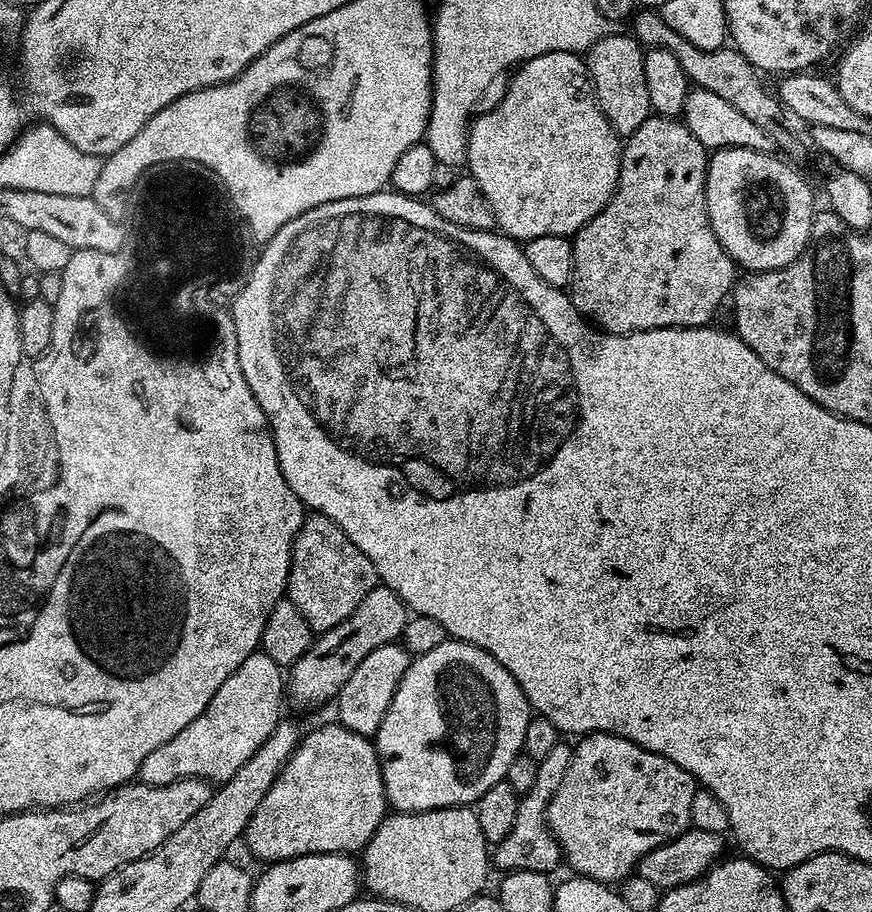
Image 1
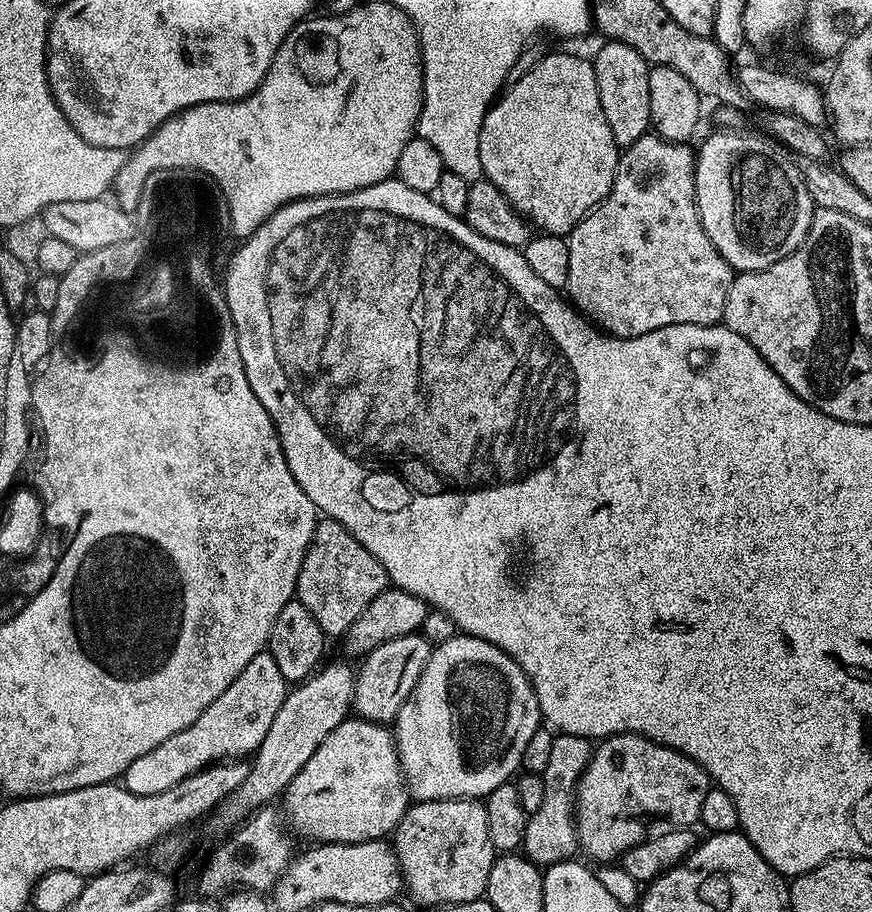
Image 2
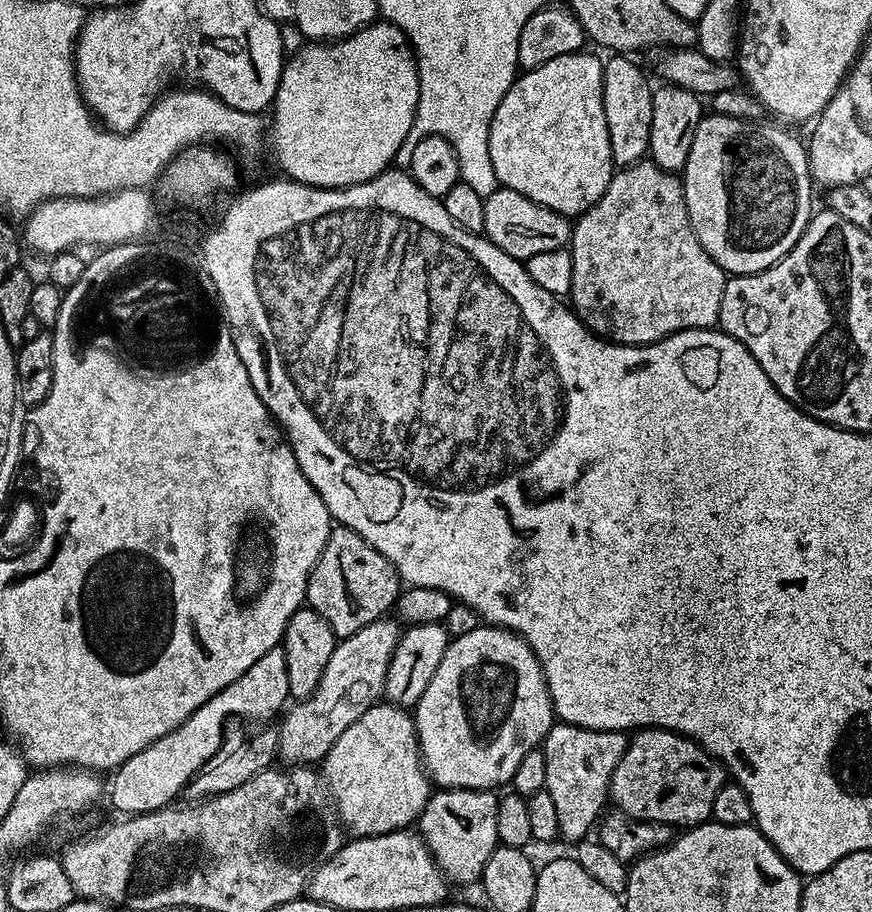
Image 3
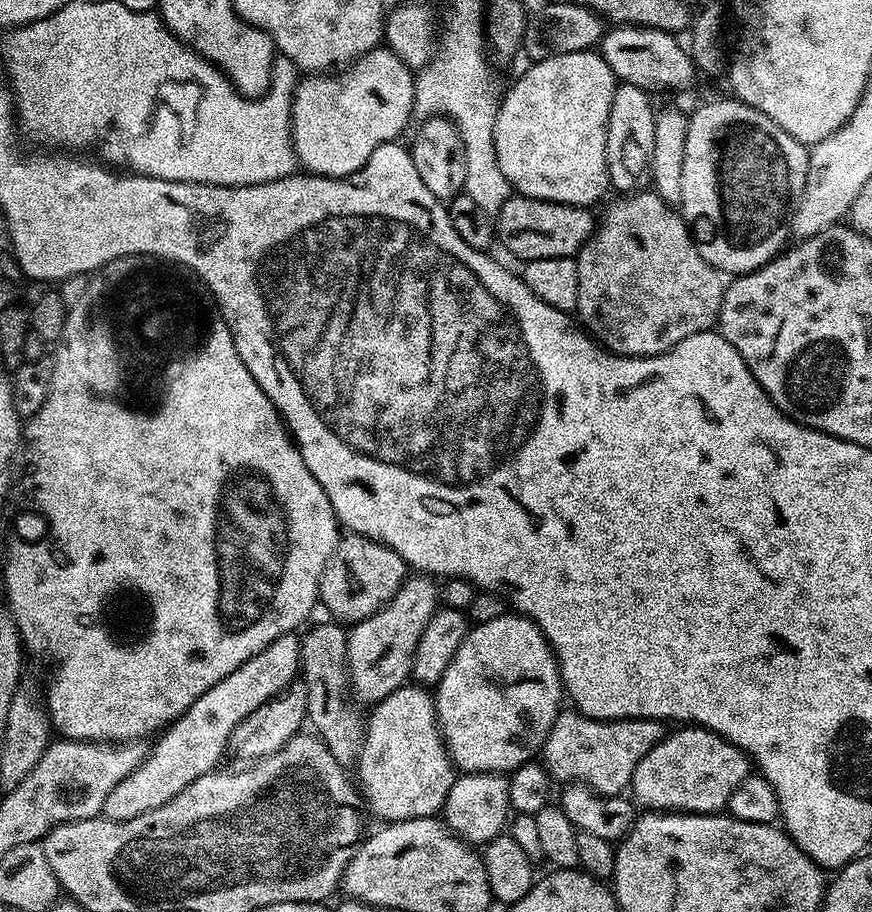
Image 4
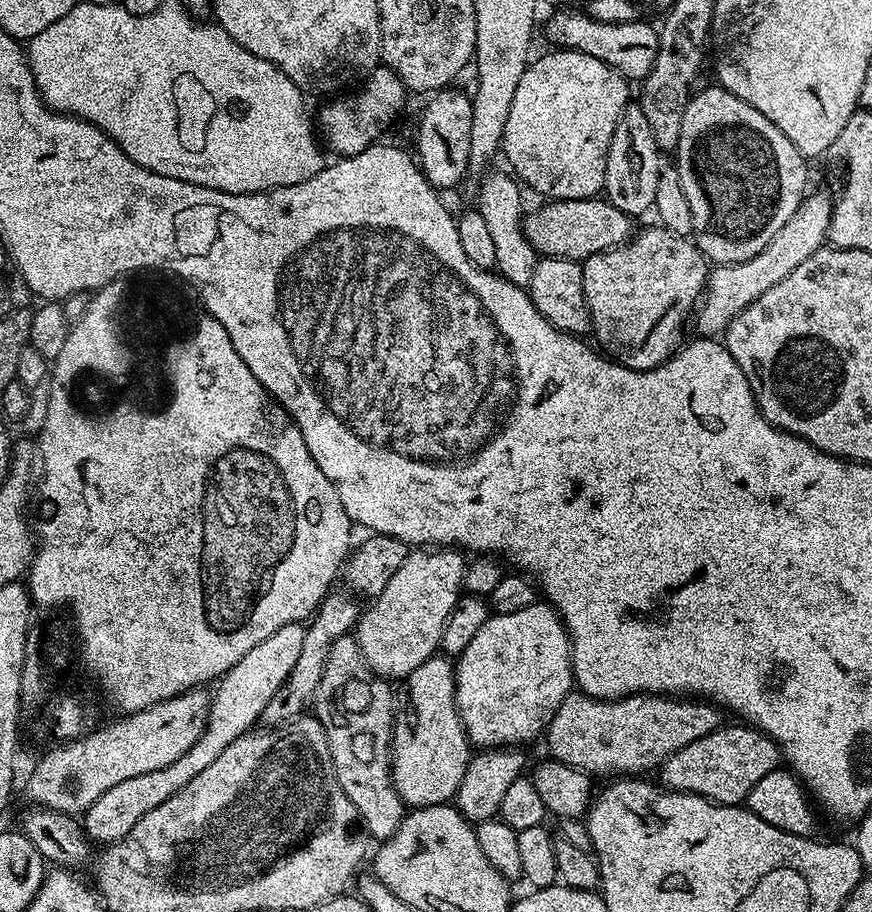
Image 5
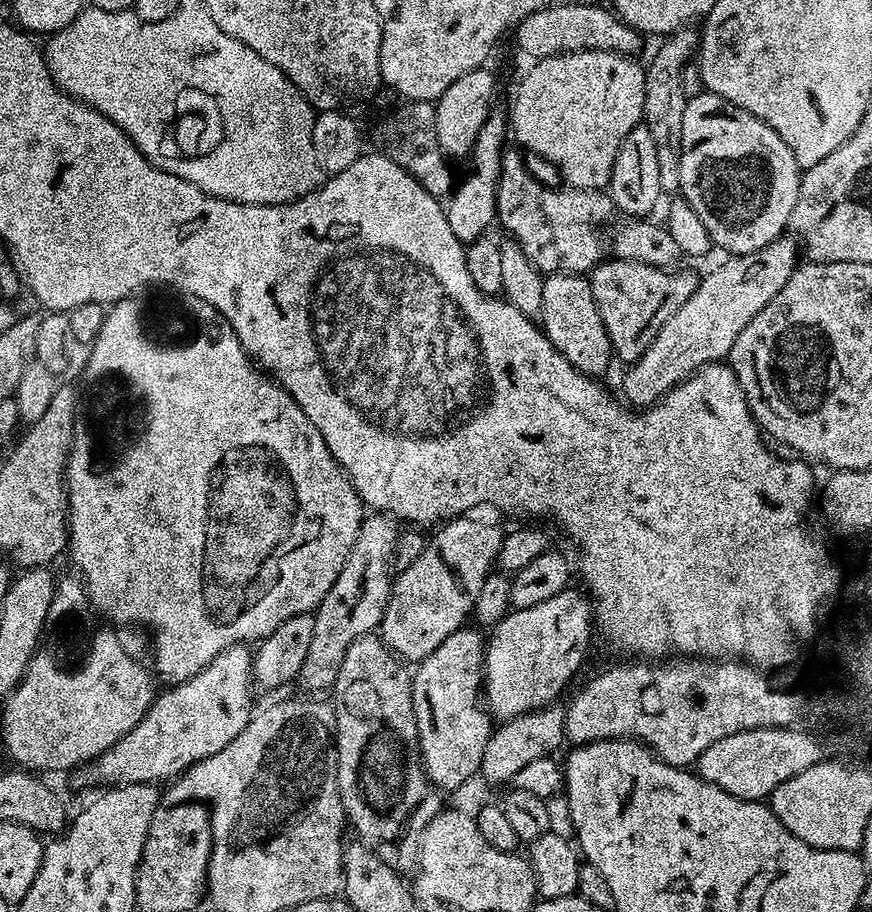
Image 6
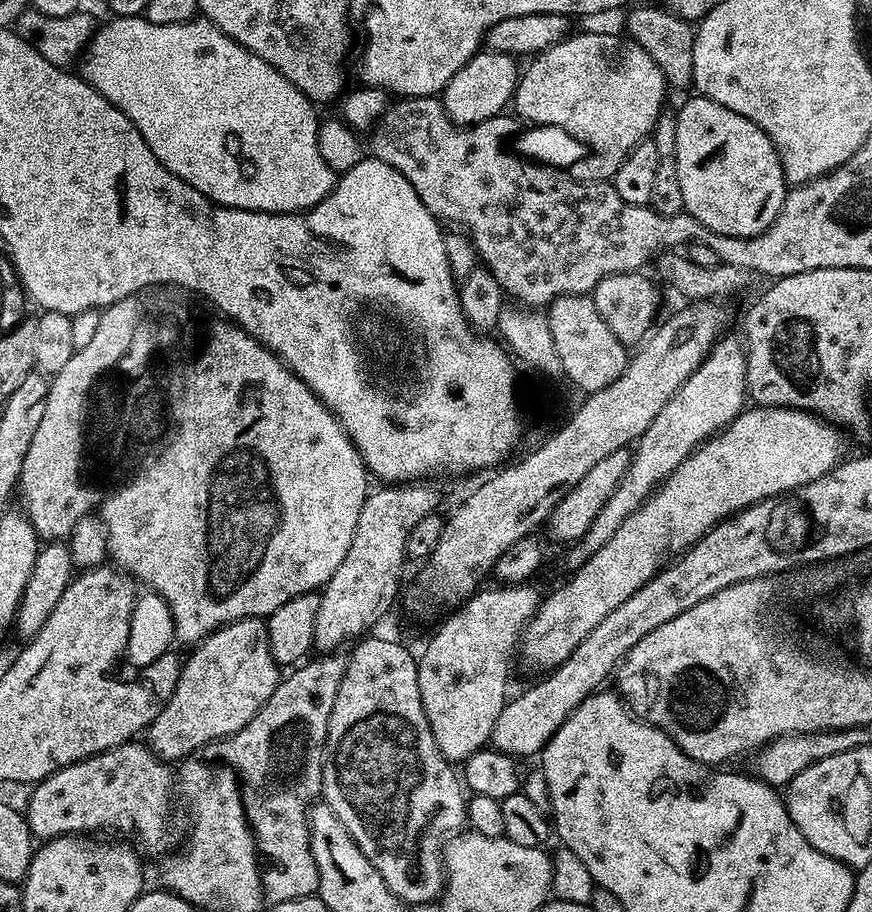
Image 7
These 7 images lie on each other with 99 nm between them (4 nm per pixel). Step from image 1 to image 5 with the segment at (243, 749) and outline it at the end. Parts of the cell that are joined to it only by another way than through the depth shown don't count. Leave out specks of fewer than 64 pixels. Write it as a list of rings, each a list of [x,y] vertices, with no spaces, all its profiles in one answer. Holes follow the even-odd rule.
[[[303,623],[282,626],[282,630],[274,630],[270,638],[258,642],[246,658],[242,658],[227,674],[215,685],[208,706],[208,722],[204,725],[204,733],[178,758],[178,762],[170,762],[170,766],[162,766],[162,770],[150,770],[150,774],[137,774],[126,782],[118,782],[111,790],[106,790],[94,806],[83,813],[82,827],[89,841],[100,843],[100,846],[113,844],[115,840],[121,840],[154,806],[162,806],[166,798],[178,794],[190,778],[198,778],[206,766],[211,766],[214,758],[234,742],[243,732],[251,732],[257,727],[258,721],[266,710],[266,702],[274,698],[278,686],[290,678],[290,670],[298,663],[298,657],[302,650],[302,638],[305,625]]]

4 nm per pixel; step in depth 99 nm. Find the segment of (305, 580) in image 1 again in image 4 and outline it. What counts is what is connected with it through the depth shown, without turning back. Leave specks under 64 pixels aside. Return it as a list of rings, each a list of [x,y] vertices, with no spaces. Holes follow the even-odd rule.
[[[355,534],[341,535],[336,543],[326,570],[320,579],[319,603],[329,612],[333,621],[351,626],[370,618],[380,608],[385,608],[398,594],[410,569],[397,552],[377,540]]]

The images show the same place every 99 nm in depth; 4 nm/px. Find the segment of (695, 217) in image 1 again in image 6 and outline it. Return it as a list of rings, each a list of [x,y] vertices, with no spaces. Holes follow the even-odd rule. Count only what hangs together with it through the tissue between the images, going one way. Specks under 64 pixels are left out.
[[[615,258],[605,259],[592,269],[590,279],[594,302],[598,306],[598,314],[602,314],[602,326],[606,326],[606,334],[610,338],[612,351],[617,361],[635,362],[639,360],[648,343],[656,337],[658,330],[662,330],[666,318],[670,318],[670,314],[674,314],[674,310],[678,310],[678,306],[682,306],[682,302],[686,302],[686,298],[690,298],[690,294],[697,286],[697,277],[695,275],[692,277],[688,272],[680,271],[655,268],[637,260],[618,260]]]

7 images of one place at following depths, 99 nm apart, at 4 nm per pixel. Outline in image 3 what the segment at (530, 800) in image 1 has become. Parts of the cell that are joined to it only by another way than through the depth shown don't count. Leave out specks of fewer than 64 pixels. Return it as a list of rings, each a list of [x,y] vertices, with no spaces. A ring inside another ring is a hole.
[[[553,723],[542,745],[546,758],[544,791],[554,798],[561,841],[583,841],[589,835],[587,832],[597,827],[605,811],[604,803],[607,805],[610,800],[614,766],[618,766],[622,754],[628,749],[628,741],[629,737],[623,732],[586,730],[573,724]]]

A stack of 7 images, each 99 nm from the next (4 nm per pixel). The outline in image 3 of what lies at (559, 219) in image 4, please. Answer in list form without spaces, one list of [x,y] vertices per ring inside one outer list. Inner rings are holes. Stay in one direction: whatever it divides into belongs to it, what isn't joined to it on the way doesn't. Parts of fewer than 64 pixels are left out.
[[[497,186],[494,194],[483,199],[483,235],[487,236],[494,246],[498,246],[498,250],[510,254],[510,258],[527,262],[534,258],[534,254],[542,254],[545,250],[569,247],[573,230],[569,217],[526,198],[526,194],[518,194],[518,190],[503,186]]]

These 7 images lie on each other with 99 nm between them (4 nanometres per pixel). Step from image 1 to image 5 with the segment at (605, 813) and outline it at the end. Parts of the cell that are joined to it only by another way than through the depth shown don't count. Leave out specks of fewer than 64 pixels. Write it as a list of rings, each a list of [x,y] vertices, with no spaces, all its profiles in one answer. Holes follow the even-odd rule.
[[[740,722],[732,723],[736,724],[730,725],[729,728],[727,726],[718,727],[710,734],[698,738],[698,742],[690,742],[690,746],[682,746],[682,750],[670,754],[670,758],[665,760],[658,769],[659,783],[665,789],[674,792],[689,792],[695,796],[704,796],[714,801],[715,804],[743,805],[748,799],[750,790],[754,790],[754,785],[764,775],[781,767],[782,757],[780,747],[765,732],[759,732],[758,729],[745,726]]]

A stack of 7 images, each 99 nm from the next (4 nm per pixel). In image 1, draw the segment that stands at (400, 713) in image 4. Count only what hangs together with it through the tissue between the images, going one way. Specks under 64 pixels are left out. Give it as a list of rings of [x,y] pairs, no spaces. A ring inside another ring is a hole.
[[[339,722],[331,723],[314,729],[301,739],[294,754],[284,763],[274,786],[266,790],[266,798],[258,802],[251,824],[246,826],[242,844],[263,862],[276,864],[306,854],[363,853],[370,838],[374,838],[374,830],[378,830],[385,816],[389,815],[382,761],[376,753],[375,743],[362,734],[354,734],[354,730],[346,730]]]

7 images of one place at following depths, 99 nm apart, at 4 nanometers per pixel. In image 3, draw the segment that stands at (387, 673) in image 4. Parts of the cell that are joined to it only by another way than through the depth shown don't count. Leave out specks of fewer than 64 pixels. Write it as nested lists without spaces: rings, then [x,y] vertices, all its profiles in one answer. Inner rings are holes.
[[[381,618],[370,622],[370,626],[362,626],[358,634],[345,636],[337,643],[334,654],[330,654],[330,662],[326,662],[326,670],[322,672],[318,686],[305,700],[293,703],[283,713],[284,721],[279,721],[278,756],[285,765],[319,765],[330,746],[338,742],[342,730],[354,726],[354,722],[358,722],[366,710],[381,703],[386,674],[390,670],[390,658],[401,635],[401,625],[395,619]]]

